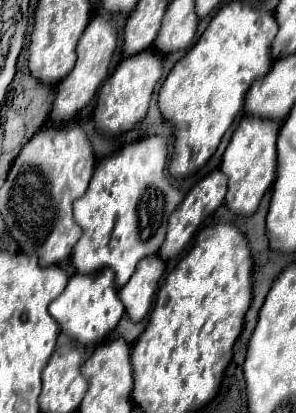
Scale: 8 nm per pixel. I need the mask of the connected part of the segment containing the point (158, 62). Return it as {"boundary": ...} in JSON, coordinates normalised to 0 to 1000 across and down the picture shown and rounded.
{"boundary":[[[527,119],[480,123],[453,138],[419,143],[392,162],[392,172],[372,182],[372,191],[358,191],[358,201],[338,215],[324,264],[318,264],[318,298],[345,327],[372,327],[372,332],[405,327],[419,317],[439,317],[459,298],[473,298],[486,288],[514,225],[520,225],[520,211],[541,196],[547,172],[554,172],[547,143],[554,138]]]}

